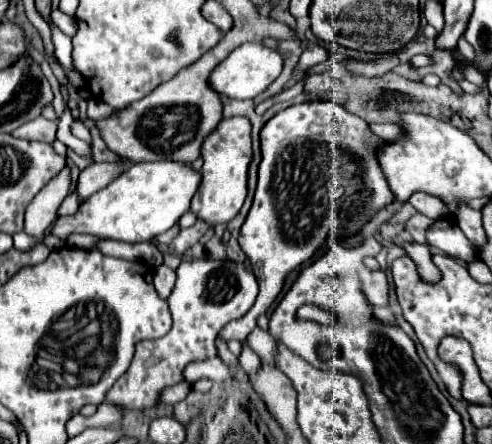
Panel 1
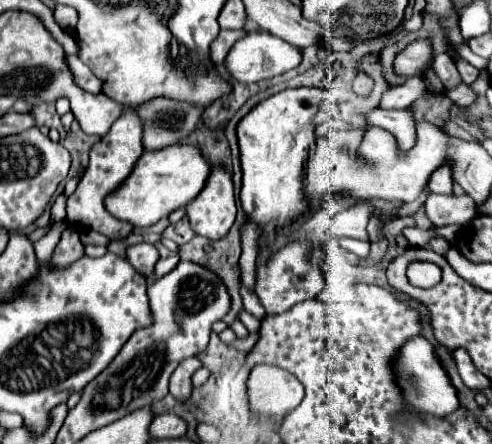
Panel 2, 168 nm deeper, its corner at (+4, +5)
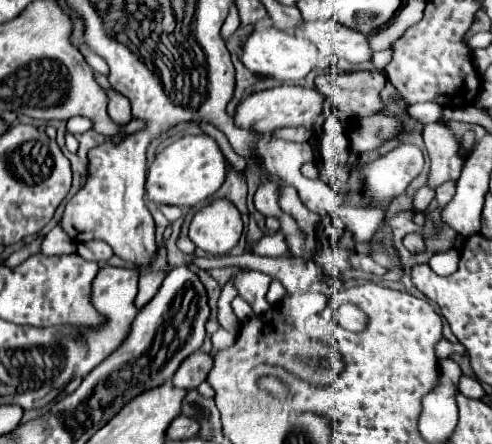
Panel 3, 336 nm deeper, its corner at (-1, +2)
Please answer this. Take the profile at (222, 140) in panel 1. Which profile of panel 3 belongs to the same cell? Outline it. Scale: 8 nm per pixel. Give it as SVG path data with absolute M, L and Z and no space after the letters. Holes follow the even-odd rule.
M213 200L201 208L189 226L191 242L211 256L227 254L243 232L239 210L229 200Z

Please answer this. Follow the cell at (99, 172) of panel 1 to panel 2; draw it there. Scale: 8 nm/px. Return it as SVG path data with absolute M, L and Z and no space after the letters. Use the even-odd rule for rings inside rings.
M60 193L52 205L52 221L62 221L62 217L66 215L66 193Z

